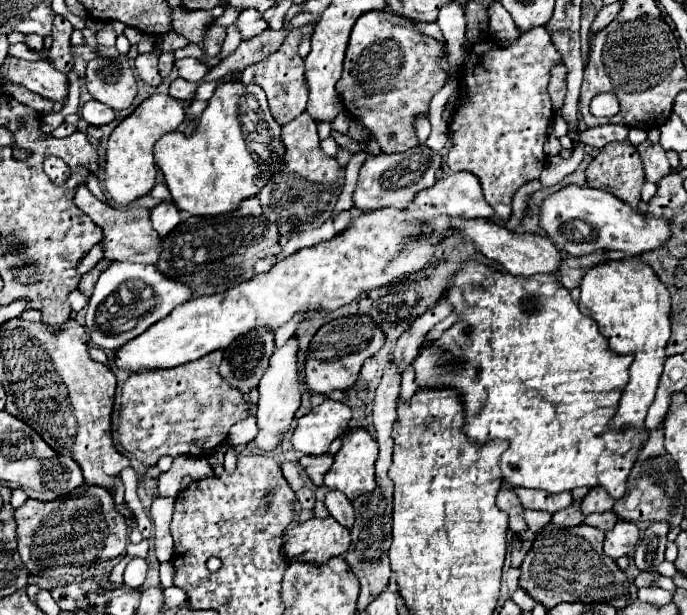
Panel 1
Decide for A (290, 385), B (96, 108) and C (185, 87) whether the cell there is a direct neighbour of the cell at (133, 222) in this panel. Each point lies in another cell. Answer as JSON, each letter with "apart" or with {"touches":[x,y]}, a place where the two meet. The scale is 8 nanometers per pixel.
{"A":"apart","B":"apart","C":"apart"}

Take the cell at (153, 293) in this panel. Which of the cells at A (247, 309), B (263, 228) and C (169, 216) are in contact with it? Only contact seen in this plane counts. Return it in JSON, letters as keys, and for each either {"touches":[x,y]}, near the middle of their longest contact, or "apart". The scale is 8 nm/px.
{"A":{"touches":[154,324]},"B":{"touches":[175,279]},"C":"apart"}

